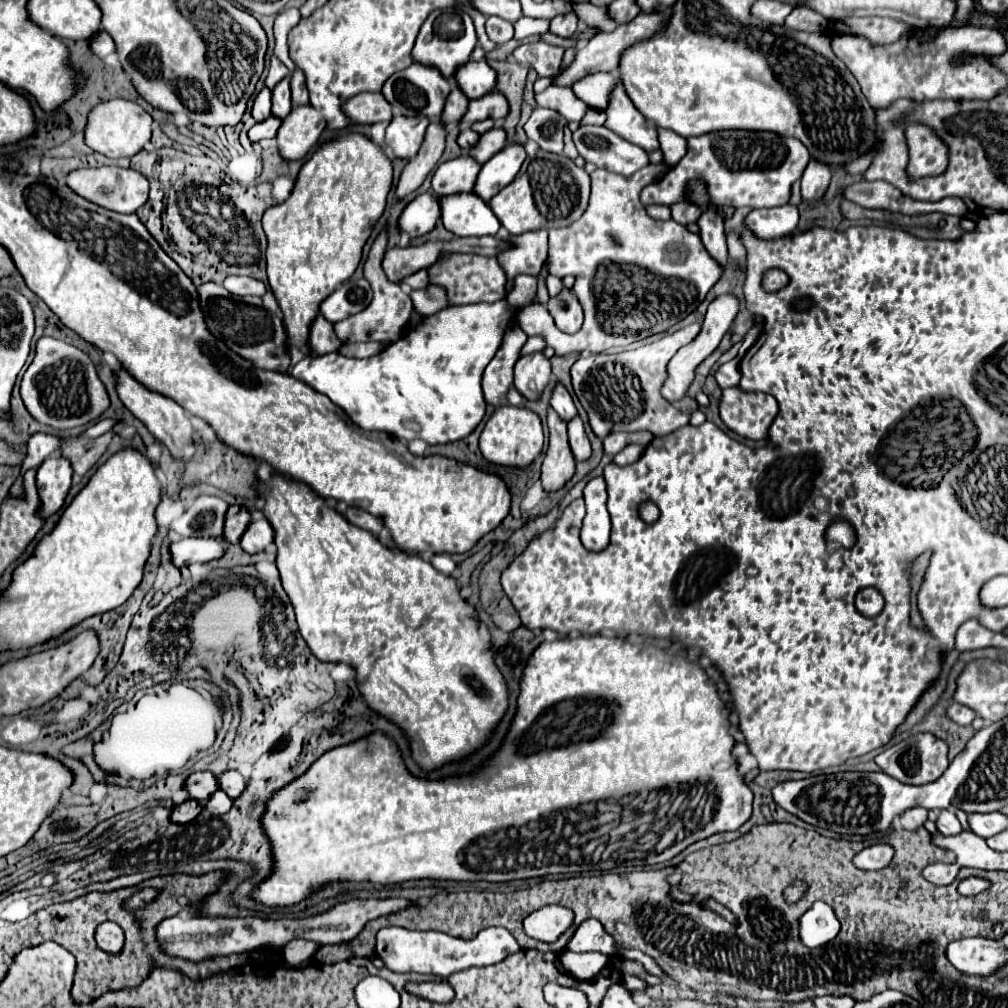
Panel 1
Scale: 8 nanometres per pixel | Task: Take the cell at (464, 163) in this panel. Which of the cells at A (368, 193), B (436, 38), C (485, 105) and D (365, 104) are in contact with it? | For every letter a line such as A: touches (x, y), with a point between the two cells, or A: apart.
A: apart
B: apart
C: apart
D: apart

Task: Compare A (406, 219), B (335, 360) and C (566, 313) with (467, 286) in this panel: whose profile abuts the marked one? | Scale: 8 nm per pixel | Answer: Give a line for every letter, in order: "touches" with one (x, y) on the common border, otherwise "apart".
A: apart
B: touches (477, 302)
C: apart

